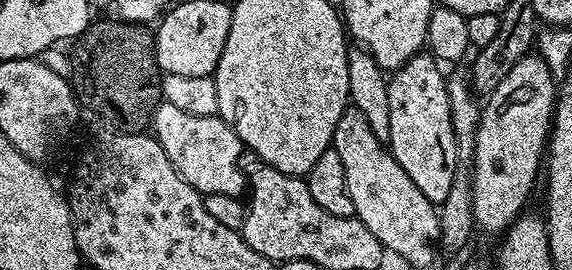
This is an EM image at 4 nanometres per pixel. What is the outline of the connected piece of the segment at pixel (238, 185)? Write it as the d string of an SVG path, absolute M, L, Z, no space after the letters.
M162 100L153 112L152 136L167 151L167 159L181 178L202 195L227 195L240 198L247 189L247 173L241 170L243 146L239 135L222 117L191 115L172 103Z

